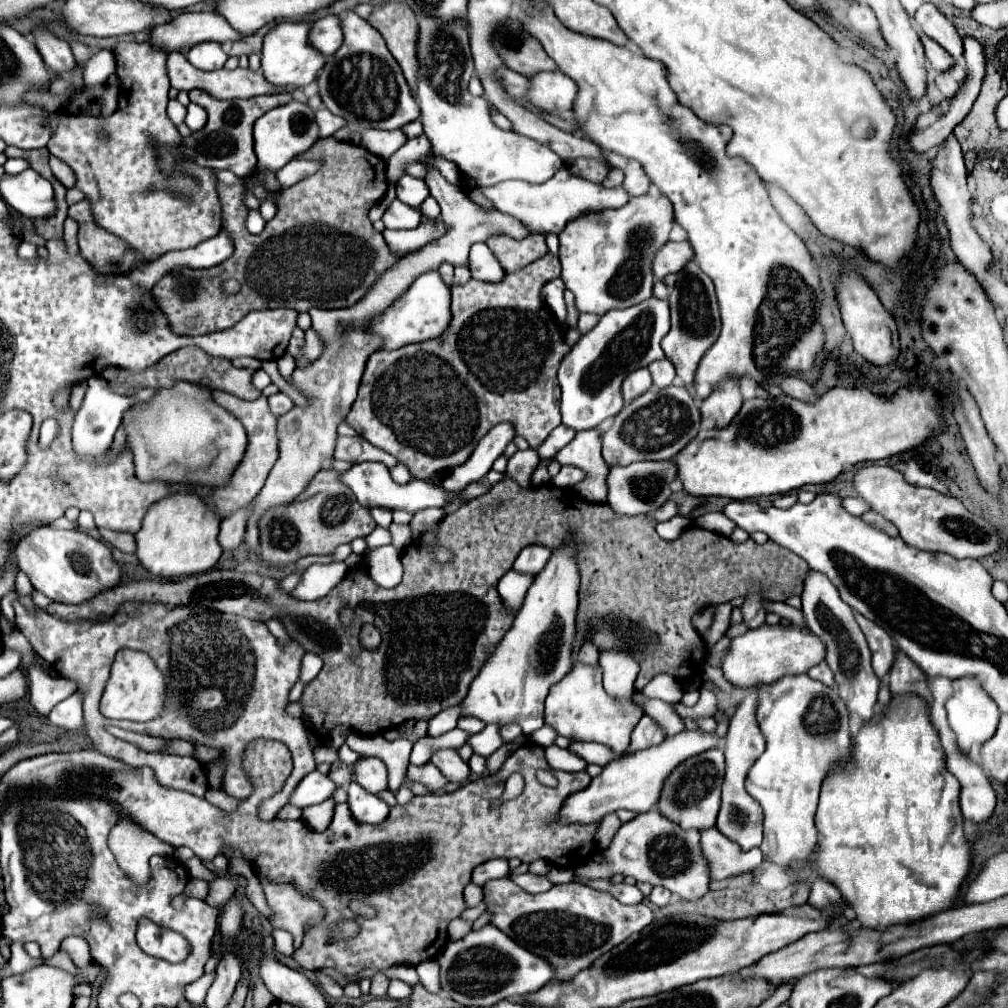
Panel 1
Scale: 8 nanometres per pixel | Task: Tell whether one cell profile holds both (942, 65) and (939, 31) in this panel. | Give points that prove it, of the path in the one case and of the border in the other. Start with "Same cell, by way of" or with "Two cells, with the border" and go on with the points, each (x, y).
Two cells, with the border (919, 31), (924, 32), (928, 37), (930, 37), (931, 40), (934, 40), (936, 43), (939, 43), (957, 61)

